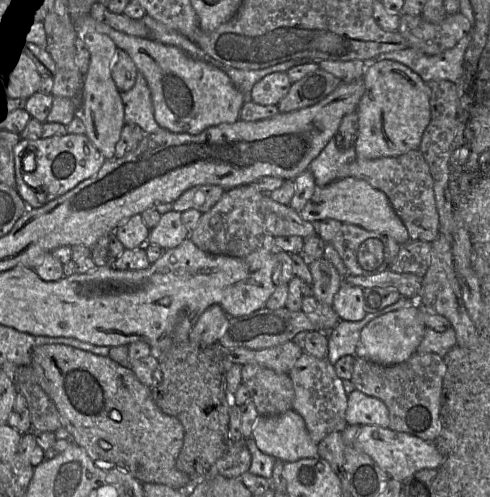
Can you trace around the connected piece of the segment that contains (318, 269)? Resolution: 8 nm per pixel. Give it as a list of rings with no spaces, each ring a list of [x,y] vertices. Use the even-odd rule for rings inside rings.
[[[324,257],[308,264],[312,275],[312,288],[314,297],[327,305],[332,306],[334,297],[344,278],[337,269]]]

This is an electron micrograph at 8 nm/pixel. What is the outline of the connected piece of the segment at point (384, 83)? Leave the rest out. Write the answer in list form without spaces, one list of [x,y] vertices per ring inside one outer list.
[[[392,60],[371,62],[364,74],[364,93],[358,103],[358,134],[354,143],[358,159],[397,157],[419,149],[431,118],[426,83],[409,67]]]

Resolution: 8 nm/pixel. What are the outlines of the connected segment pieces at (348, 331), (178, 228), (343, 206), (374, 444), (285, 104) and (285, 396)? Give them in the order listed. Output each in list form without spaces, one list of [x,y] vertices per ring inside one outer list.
[[[374,312],[367,313],[360,321],[339,320],[336,326],[327,333],[328,354],[326,359],[334,365],[343,356],[356,355],[361,330],[378,316],[380,316],[379,312]]]
[[[173,210],[161,215],[159,223],[150,229],[148,243],[167,250],[179,246],[189,235],[181,213]]]
[[[353,177],[336,180],[326,186],[317,187],[301,210],[300,216],[307,222],[318,223],[324,219],[335,219],[342,224],[352,224],[393,238],[400,245],[410,241],[408,231],[394,212],[387,196],[367,182]]]
[[[378,425],[361,426],[356,439],[355,447],[369,455],[390,478],[405,481],[414,473],[425,468],[438,469],[442,463],[442,456],[434,442],[428,442],[402,432],[383,428]]]
[[[319,68],[292,83],[287,95],[277,104],[280,113],[293,112],[319,103],[342,83]]]
[[[245,364],[241,367],[241,376],[259,416],[275,416],[292,410],[295,392],[287,374]]]

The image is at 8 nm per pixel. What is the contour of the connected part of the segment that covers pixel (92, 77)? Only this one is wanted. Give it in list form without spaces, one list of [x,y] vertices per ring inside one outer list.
[[[78,32],[78,38],[84,41],[90,52],[89,68],[87,73],[83,75],[81,105],[78,108],[78,115],[86,126],[85,135],[96,149],[106,160],[114,159],[116,144],[126,125],[121,91],[115,85],[111,75],[111,67],[119,49],[111,38],[102,33]]]

